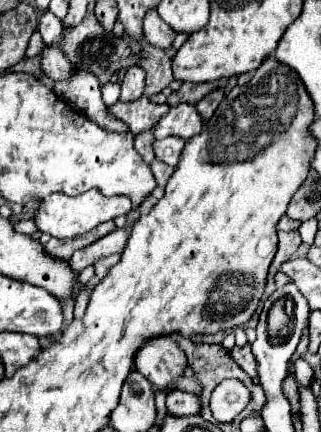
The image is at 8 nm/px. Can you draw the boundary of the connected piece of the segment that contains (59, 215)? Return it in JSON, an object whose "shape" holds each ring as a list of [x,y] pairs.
{"shape":[[[89,189],[75,197],[69,197],[65,193],[53,193],[41,201],[37,215],[35,215],[35,223],[37,223],[37,229],[43,233],[49,233],[57,239],[71,239],[71,237],[79,237],[79,235],[91,231],[93,227],[97,227],[103,221],[111,221],[117,215],[125,215],[131,209],[133,209],[133,203],[129,197],[125,197],[125,195],[107,197],[99,189]]]}

